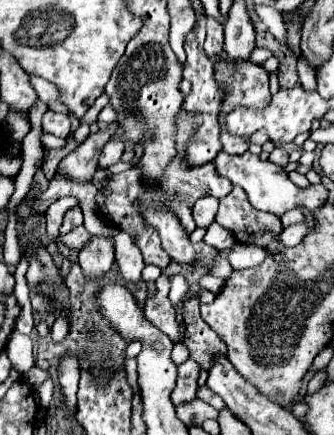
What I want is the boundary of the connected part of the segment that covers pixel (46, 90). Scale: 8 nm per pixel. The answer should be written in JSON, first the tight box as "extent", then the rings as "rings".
{"extent":[30,75,60,103],"rings":[[[30,75],[30,81],[32,81],[34,89],[36,89],[36,95],[38,95],[44,103],[48,103],[48,101],[60,101],[60,93],[58,93],[56,85],[52,85],[50,81],[46,81],[46,79],[42,79],[42,77],[36,77],[36,75]]]}

